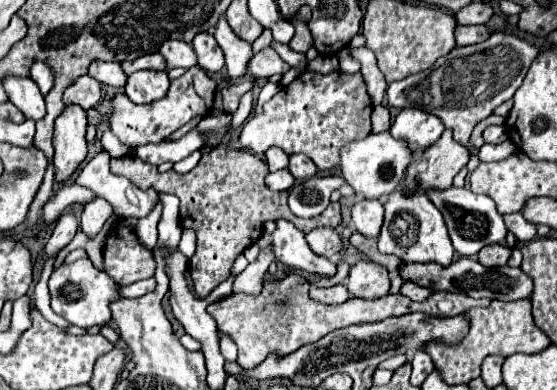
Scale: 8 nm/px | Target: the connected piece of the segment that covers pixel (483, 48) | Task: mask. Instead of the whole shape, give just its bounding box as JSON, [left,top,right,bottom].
[387,32,539,154]

